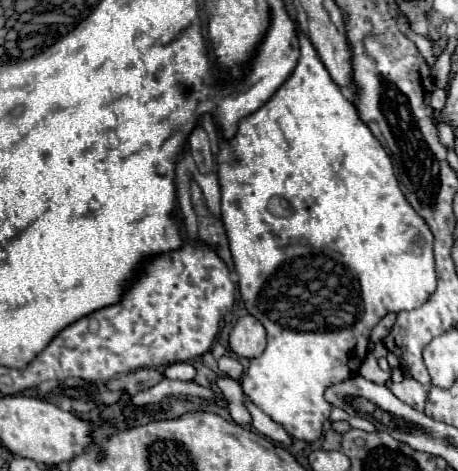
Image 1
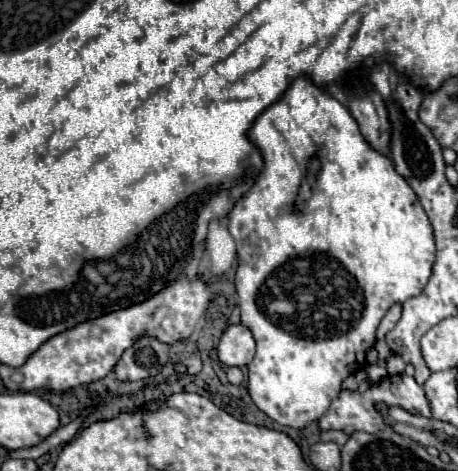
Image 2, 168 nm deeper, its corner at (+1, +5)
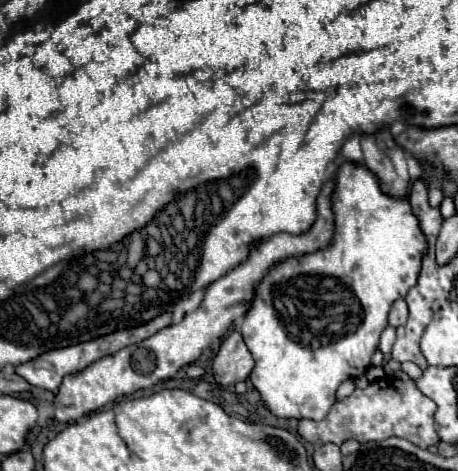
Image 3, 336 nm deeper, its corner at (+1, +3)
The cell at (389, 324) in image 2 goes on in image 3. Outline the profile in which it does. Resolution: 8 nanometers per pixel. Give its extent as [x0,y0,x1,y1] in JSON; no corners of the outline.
[390,299,408,327]

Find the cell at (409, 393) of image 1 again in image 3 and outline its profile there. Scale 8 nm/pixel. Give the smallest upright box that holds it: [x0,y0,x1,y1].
[298,377,440,449]

